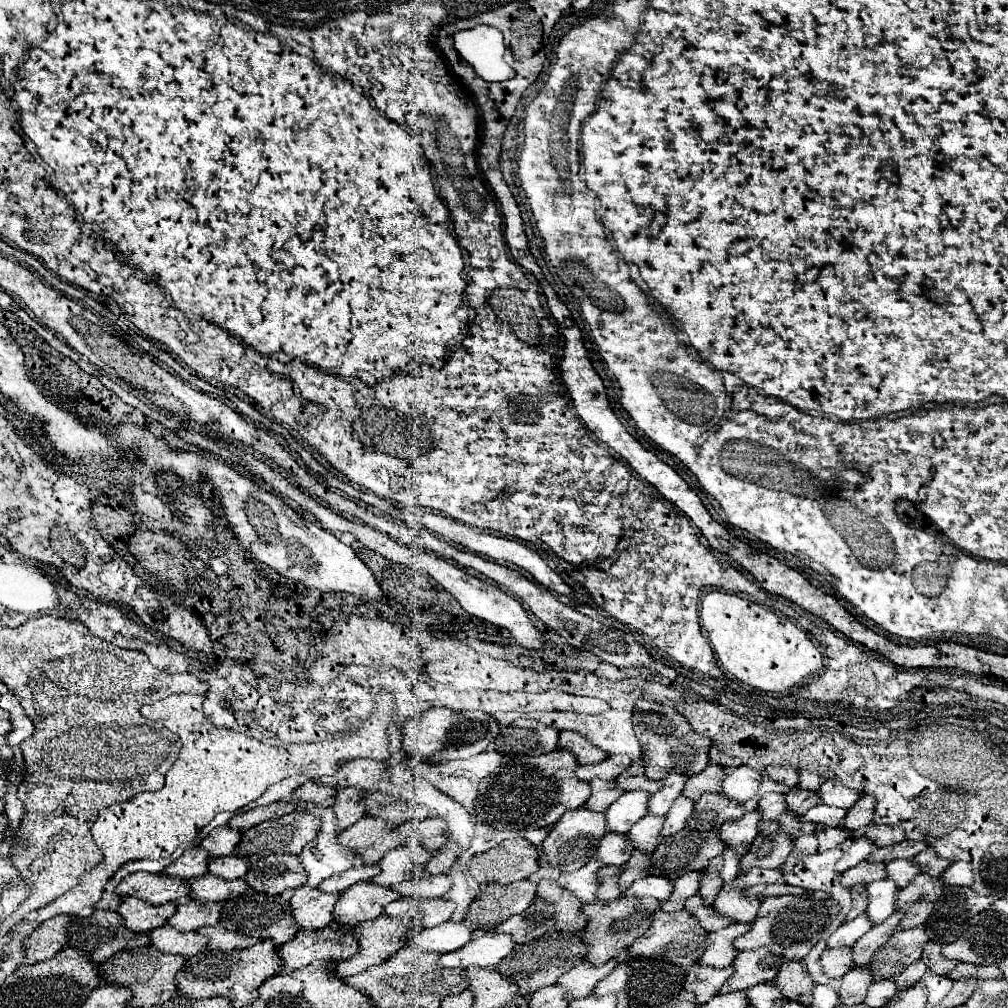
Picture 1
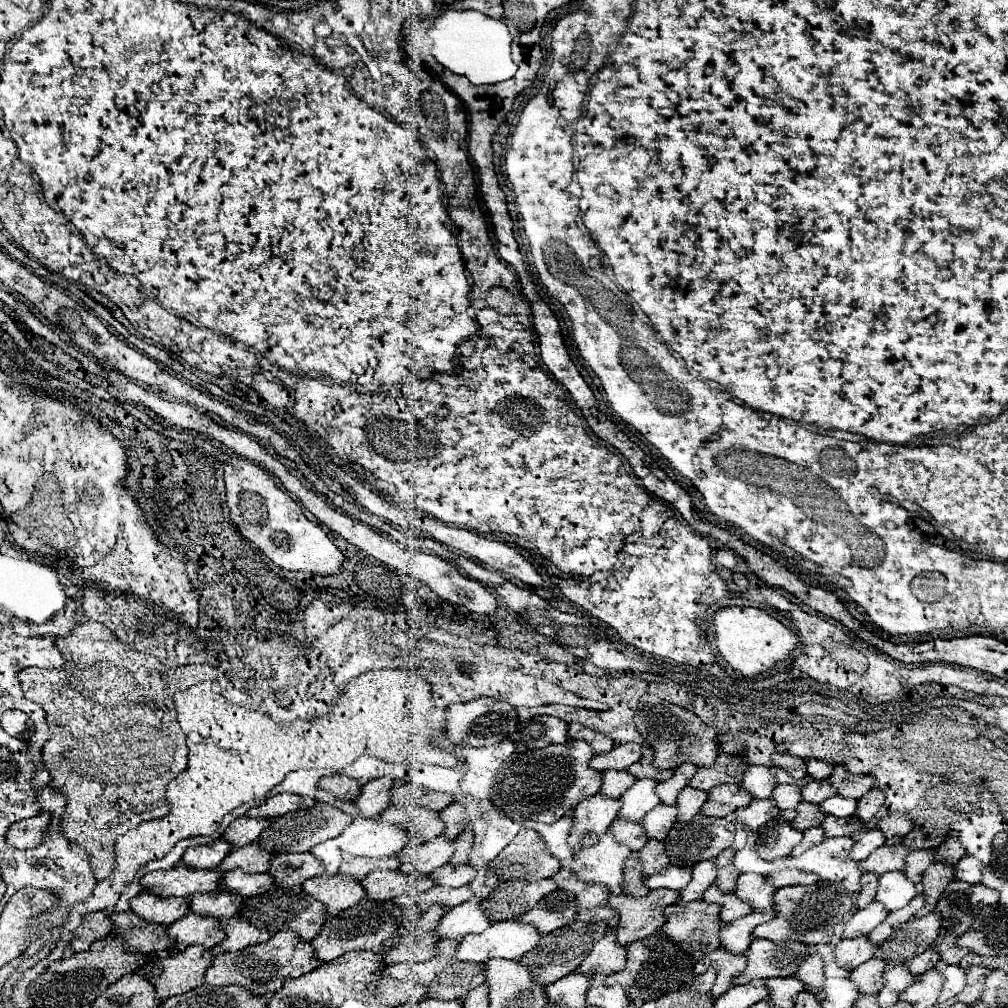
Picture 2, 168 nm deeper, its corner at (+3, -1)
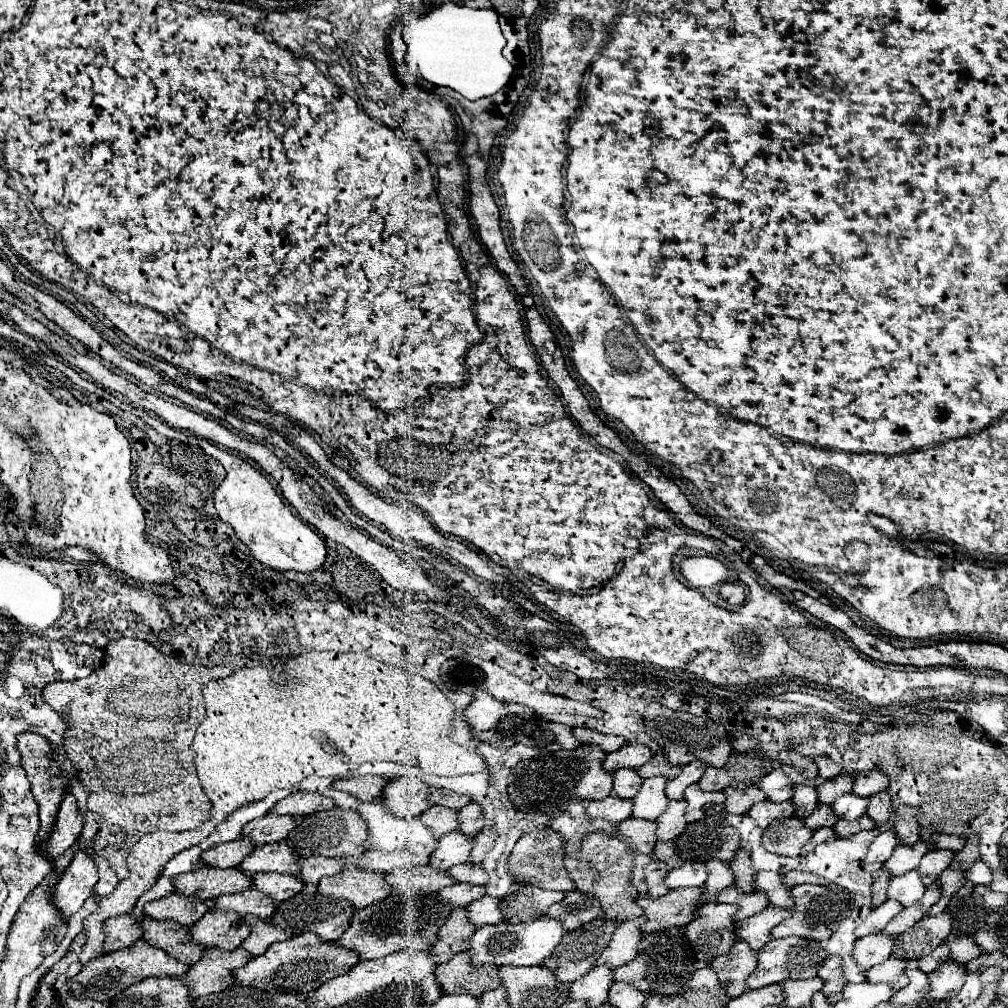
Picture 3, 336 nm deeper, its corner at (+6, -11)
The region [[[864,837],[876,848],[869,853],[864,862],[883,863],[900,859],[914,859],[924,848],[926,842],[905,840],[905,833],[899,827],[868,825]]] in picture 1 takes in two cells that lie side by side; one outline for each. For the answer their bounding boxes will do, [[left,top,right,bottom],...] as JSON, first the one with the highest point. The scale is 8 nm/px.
[[864,825,905,848],[864,839,927,863]]

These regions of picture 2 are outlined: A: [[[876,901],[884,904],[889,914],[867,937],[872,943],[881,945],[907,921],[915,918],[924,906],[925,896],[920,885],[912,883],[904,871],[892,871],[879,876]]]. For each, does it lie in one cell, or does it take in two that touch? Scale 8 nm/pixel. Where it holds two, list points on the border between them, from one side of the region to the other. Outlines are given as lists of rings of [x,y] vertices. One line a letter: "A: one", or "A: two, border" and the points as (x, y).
A: two, border (920, 891), (904, 906), (889, 912)

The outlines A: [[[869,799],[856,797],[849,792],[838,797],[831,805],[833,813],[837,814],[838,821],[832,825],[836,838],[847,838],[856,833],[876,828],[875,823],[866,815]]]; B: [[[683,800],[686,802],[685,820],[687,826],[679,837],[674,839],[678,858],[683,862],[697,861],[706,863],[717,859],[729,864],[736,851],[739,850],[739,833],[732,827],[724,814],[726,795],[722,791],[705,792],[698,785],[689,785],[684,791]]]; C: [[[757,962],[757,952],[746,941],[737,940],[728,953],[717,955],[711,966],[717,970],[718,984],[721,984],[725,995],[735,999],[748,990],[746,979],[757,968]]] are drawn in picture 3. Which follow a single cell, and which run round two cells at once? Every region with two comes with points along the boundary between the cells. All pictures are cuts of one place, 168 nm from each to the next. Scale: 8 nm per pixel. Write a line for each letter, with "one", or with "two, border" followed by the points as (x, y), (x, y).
A: two, border (865, 814), (853, 820), (838, 819)
B: two, border (723, 812), (721, 811), (688, 823)
C: one

